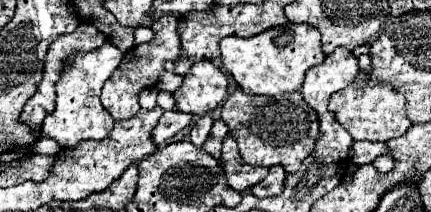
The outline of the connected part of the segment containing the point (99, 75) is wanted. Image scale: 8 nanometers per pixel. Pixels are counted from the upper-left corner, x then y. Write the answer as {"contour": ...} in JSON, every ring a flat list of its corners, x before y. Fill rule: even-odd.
{"contour":[[106,42,102,48,78,54,70,62,66,62,60,82,56,84,56,110,52,112,52,116,46,116,42,124,42,136,54,138,62,148,74,148,78,142,88,138,104,140,112,132,114,118,100,104,100,90,104,82,112,76,112,72,118,68,120,60,122,52,112,42]]}

